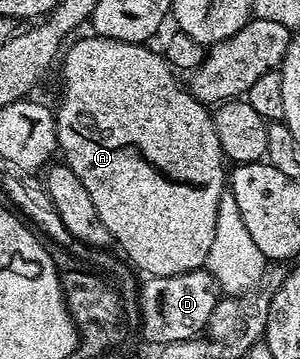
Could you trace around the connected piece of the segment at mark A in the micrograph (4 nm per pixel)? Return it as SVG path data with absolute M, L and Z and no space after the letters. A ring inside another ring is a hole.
M99 37L91 38L78 40L72 48L69 46L63 52L62 62L59 64L59 67L61 66L60 104L55 104L54 107L56 146L59 154L62 156L63 162L67 163L70 169L74 169L74 177L78 177L78 181L82 181L86 193L90 193L90 201L94 201L94 209L98 209L98 217L102 217L102 225L106 225L106 229L110 229L113 244L124 250L123 258L137 272L145 271L143 274L148 277L154 275L170 277L171 275L181 275L187 271L199 271L207 264L210 245L214 245L214 225L218 213L218 201L226 194L226 167L224 171L226 160L222 145L218 141L213 112L205 104L198 102L187 86L182 85L181 80L180 83L176 80L177 72L159 50L158 52L151 51L151 46L143 43L127 43Z

